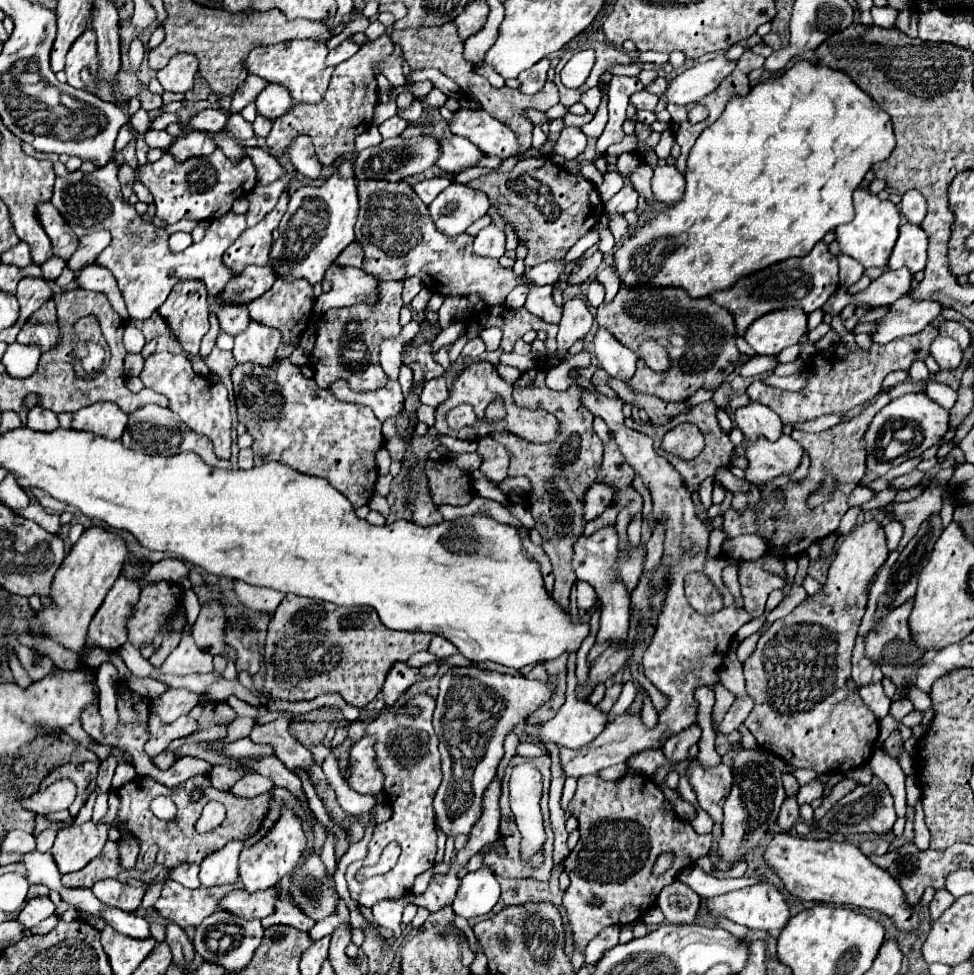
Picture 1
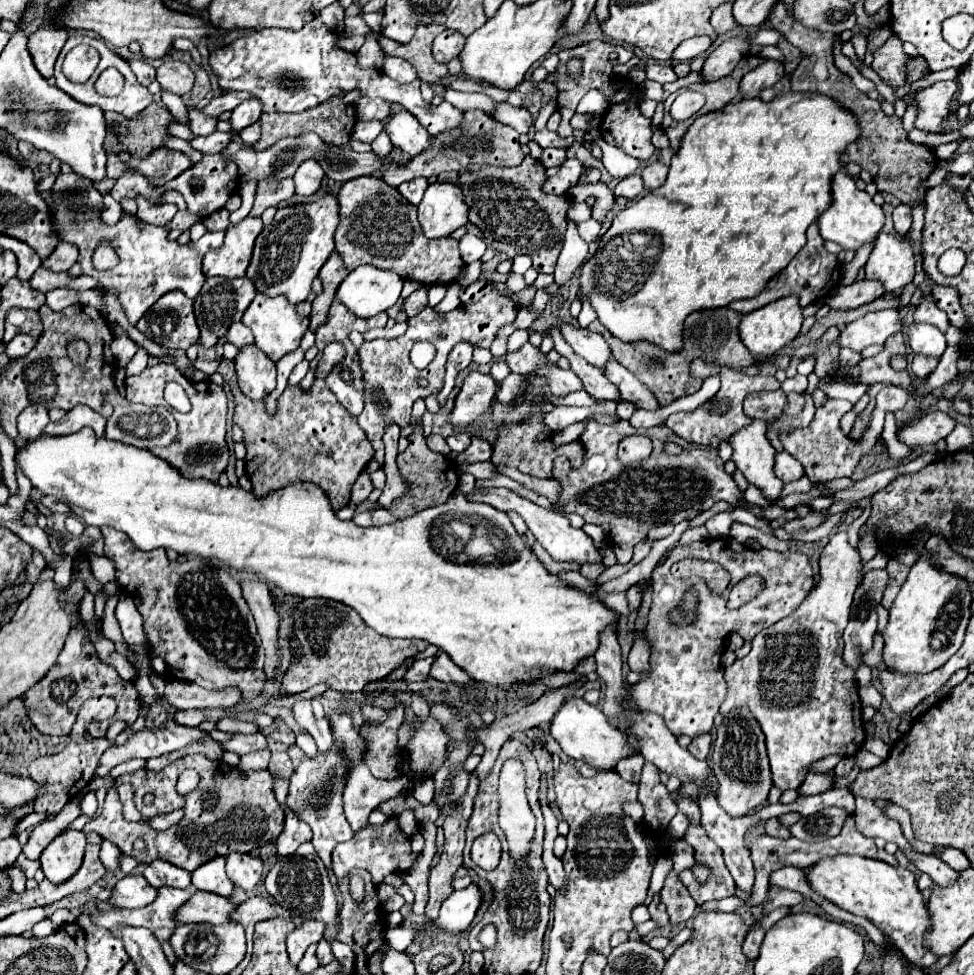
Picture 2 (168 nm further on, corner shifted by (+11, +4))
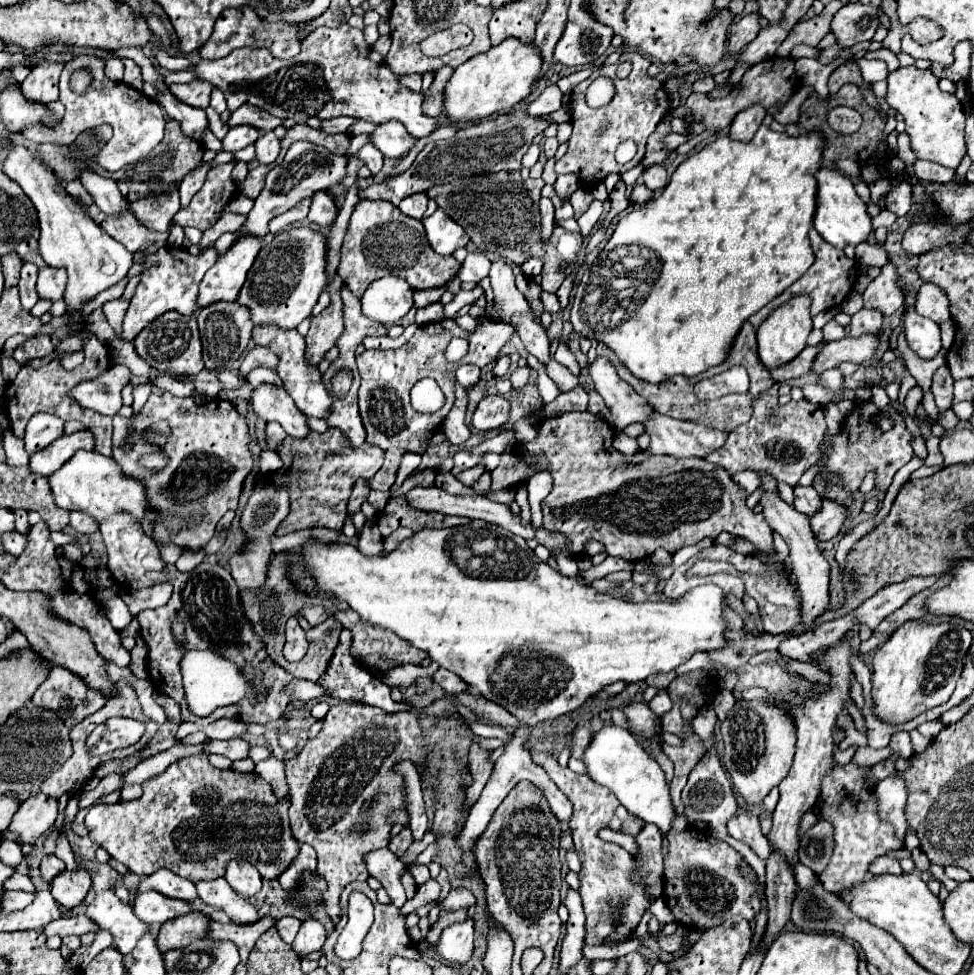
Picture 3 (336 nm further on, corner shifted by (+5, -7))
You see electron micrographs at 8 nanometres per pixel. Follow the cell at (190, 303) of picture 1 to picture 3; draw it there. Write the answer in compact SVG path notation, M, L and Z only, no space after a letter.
M178 311L164 313L158 317L158 321L152 321L136 339L134 339L138 355L152 367L160 371L174 371L180 375L198 375L204 369L202 361L202 345L200 345L200 333L196 325L196 317L182 315Z

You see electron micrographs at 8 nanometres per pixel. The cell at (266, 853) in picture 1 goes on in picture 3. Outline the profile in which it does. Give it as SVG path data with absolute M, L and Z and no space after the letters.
M230 861L226 867L226 881L240 897L254 897L262 889L262 877L254 865L248 861Z

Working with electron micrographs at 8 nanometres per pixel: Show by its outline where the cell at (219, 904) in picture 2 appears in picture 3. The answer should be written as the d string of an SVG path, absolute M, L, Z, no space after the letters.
M192 911L188 915L174 917L160 927L156 935L158 947L162 949L162 953L166 953L168 949L186 947L192 941L206 937L210 933L210 923L212 919L202 911Z

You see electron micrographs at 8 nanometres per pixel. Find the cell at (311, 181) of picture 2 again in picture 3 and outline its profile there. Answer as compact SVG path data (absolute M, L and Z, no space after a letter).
M316 191L312 195L312 205L310 205L308 221L326 227L326 225L330 225L336 219L336 215L338 215L338 209L336 209L332 197L326 191Z

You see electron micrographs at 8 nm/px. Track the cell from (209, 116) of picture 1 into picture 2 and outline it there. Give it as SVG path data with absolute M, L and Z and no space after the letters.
M228 92L228 94L222 94L222 96L218 96L218 98L212 98L210 104L206 104L206 106L202 108L202 112L208 114L208 116L218 118L222 112L234 110L240 102L244 102L244 100L248 100L248 98L250 98L250 94L244 94L244 92Z

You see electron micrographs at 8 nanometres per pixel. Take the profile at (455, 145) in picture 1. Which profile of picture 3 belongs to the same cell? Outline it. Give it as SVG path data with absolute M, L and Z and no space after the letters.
M388 121L372 133L372 143L384 153L384 157L400 159L414 149L418 139L412 137L400 121Z

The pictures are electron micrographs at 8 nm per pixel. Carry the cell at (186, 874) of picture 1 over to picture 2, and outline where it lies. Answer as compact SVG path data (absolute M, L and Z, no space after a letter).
M164 860L150 862L144 870L144 878L154 888L160 888L160 886L188 888L190 886L190 872L184 872L178 866L170 864L170 862L164 862Z

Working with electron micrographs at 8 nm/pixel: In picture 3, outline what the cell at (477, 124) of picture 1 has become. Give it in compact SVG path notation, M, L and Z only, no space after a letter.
M340 25L336 29L318 27L304 39L304 45L298 57L278 59L268 49L242 47L242 49L232 51L228 57L222 57L216 61L202 59L194 67L194 71L200 79L216 85L224 93L230 113L244 103L252 103L280 119L290 119L294 123L306 123L308 117L332 119L332 117L348 115L348 117L360 117L364 121L374 121L374 123L386 123L392 119L402 121L408 133L412 133L418 139L432 135L438 129L438 119L428 117L422 111L422 93L414 93L402 87L388 67L368 61L368 51L370 51L370 45L366 45L362 31L350 25Z

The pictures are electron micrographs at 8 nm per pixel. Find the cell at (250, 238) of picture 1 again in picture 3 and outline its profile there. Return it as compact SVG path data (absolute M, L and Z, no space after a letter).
M240 235L234 245L218 257L216 265L206 271L198 295L200 307L206 307L214 301L234 301L246 281L246 275L260 247L262 239L254 235Z

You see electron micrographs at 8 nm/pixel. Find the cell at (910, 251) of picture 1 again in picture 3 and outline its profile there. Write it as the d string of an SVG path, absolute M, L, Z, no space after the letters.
M888 261L880 275L864 291L864 307L880 309L884 315L892 315L904 305L904 293L898 285L898 269Z

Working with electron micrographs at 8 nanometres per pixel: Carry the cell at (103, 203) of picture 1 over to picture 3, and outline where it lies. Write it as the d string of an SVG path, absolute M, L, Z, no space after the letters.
M162 247L156 253L148 253L144 257L144 263L148 269L142 271L140 283L136 287L136 293L130 301L130 307L124 317L122 327L122 339L132 341L146 325L150 325L154 319L158 319L166 311L178 311L182 315L190 315L198 311L198 285L204 277L204 273L216 263L216 249L208 247L204 255L190 255L186 249L178 247Z

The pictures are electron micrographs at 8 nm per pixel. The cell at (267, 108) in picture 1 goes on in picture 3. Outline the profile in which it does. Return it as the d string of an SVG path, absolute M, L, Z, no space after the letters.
M238 125L230 127L228 135L222 139L224 151L238 151L248 145L252 145L260 137L260 129L254 129L252 125Z

